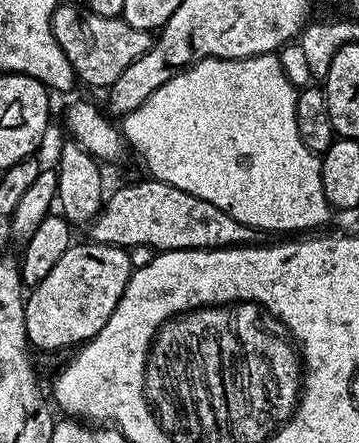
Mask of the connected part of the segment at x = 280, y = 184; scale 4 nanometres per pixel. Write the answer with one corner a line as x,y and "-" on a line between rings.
263,53
246,59
218,59
207,57
189,65
180,73
173,75
169,81
162,83
142,107
123,114
122,132
125,141
128,142
131,152
137,153
142,160
148,164
148,169
153,178
162,183
170,183
170,187
178,187
178,191
186,191
190,195
198,195
198,199
206,199
206,203
214,203
221,211
226,211
238,223
255,229
261,234
280,233
276,235
300,235
305,231
316,231
319,225
328,221
328,216
334,213
331,205
326,199
326,191
322,191
322,171
320,170
320,157
312,153
302,143
302,135
298,135
298,123
296,122
296,95
297,86
292,85
282,69
282,63
276,53

